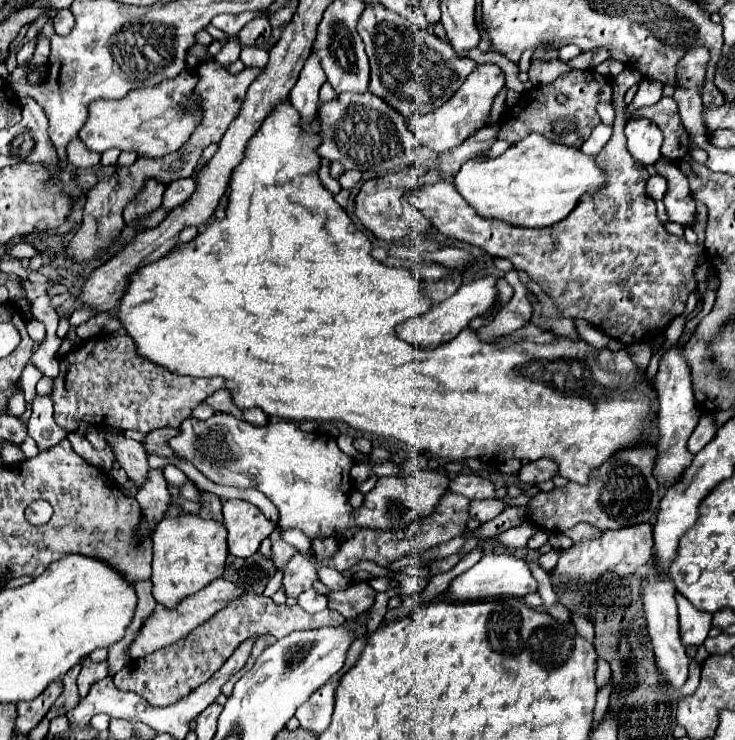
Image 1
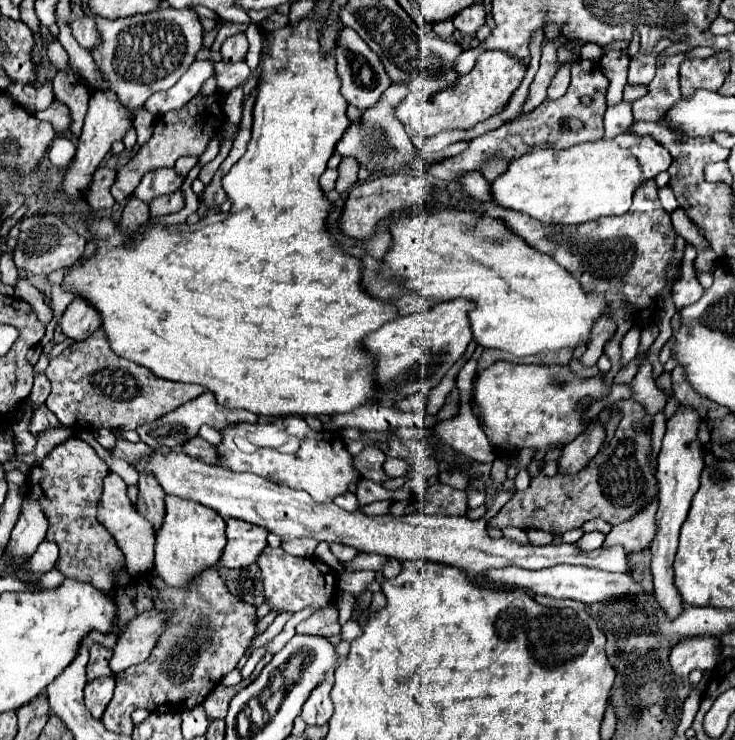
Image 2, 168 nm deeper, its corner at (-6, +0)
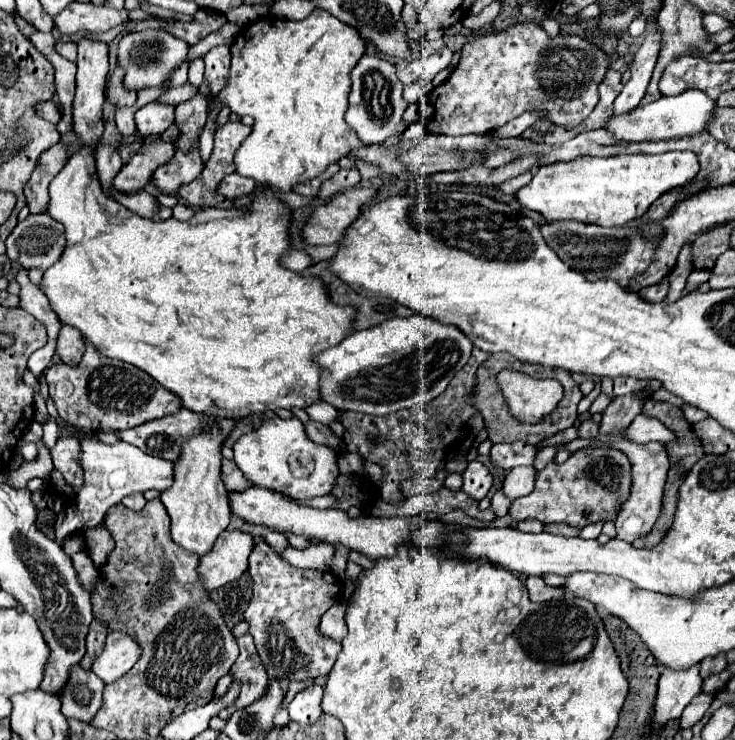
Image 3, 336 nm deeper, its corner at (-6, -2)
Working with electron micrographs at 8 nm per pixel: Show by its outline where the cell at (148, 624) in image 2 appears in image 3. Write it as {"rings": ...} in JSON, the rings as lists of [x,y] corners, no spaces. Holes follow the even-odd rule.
{"rings":[[[112,631],[108,633],[104,653],[94,661],[92,669],[104,683],[112,683],[128,673],[140,659],[140,655],[140,643],[130,633]]]}

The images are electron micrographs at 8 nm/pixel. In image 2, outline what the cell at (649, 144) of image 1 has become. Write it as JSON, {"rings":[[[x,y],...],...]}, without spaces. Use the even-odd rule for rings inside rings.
{"rings":[[[622,133],[614,139],[598,139],[592,143],[582,143],[564,151],[534,147],[524,157],[510,161],[508,171],[492,183],[492,195],[498,205],[520,213],[528,213],[530,217],[542,223],[566,223],[566,225],[584,223],[598,219],[602,215],[612,217],[612,215],[628,213],[634,191],[642,183],[656,179],[658,173],[668,171],[670,163],[672,163],[672,155],[668,153],[666,147],[660,147],[660,143],[656,143],[654,139],[636,137],[632,133]]]}

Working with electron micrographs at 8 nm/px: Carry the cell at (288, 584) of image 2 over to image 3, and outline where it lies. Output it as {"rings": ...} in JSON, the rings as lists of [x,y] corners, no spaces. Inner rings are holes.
{"rings":[[[264,539],[256,543],[250,555],[248,573],[254,581],[254,595],[244,611],[244,619],[250,623],[250,635],[254,637],[254,645],[268,675],[278,679],[328,675],[340,653],[340,643],[320,637],[316,629],[322,613],[336,601],[338,577],[332,571],[296,569],[288,565],[288,561],[280,559]]]}

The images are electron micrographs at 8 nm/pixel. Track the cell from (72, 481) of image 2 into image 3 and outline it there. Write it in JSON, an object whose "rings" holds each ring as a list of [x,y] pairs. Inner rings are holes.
{"rings":[[[74,437],[58,439],[56,445],[52,447],[54,467],[62,473],[66,485],[74,489],[74,493],[78,493],[84,483],[82,481],[84,471],[80,469],[80,461],[76,461],[76,457],[80,457],[80,441]]]}

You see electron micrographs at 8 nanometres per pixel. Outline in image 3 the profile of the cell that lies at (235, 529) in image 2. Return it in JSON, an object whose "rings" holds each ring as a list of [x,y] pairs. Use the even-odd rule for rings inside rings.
{"rings":[[[226,529],[224,533],[220,533],[220,537],[216,539],[214,547],[212,547],[212,553],[210,555],[204,555],[200,557],[200,575],[202,575],[202,581],[206,585],[208,591],[212,589],[218,589],[234,579],[238,579],[246,569],[248,569],[248,557],[254,549],[254,535],[248,533],[248,531],[240,531],[240,529]]]}

